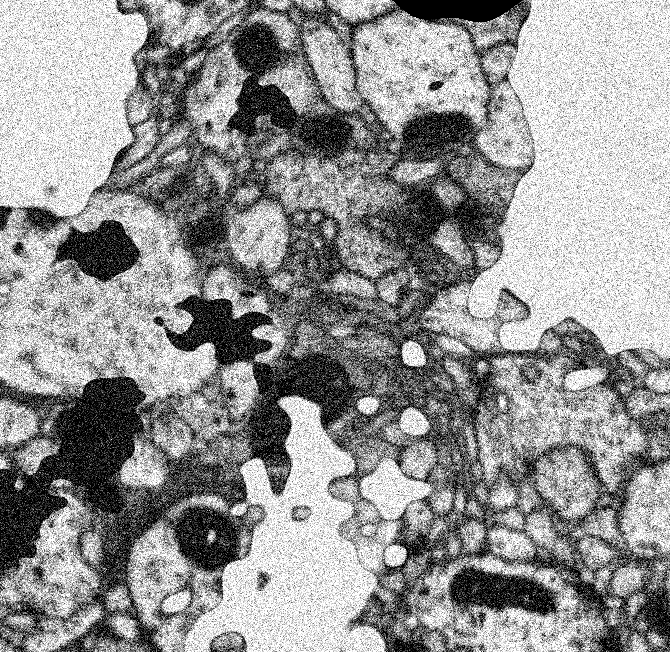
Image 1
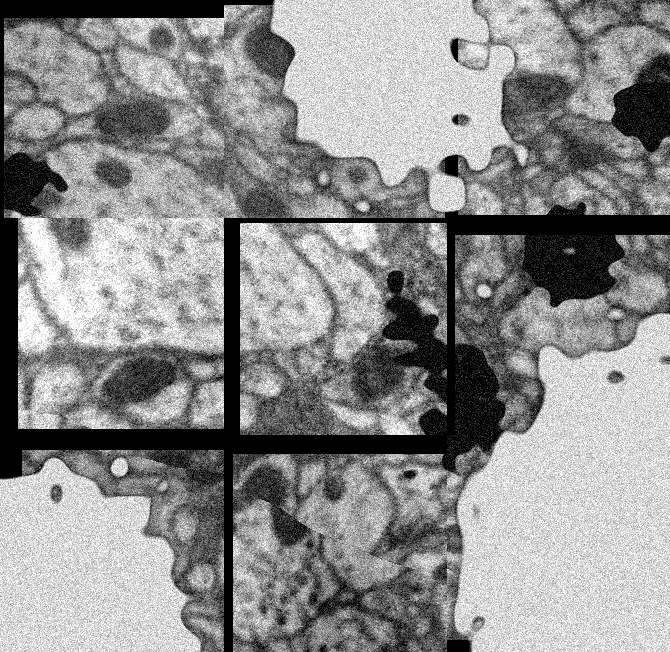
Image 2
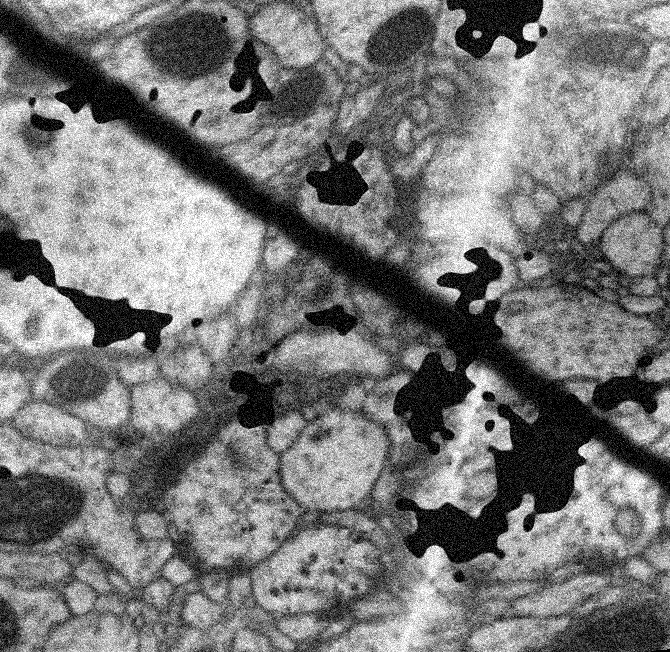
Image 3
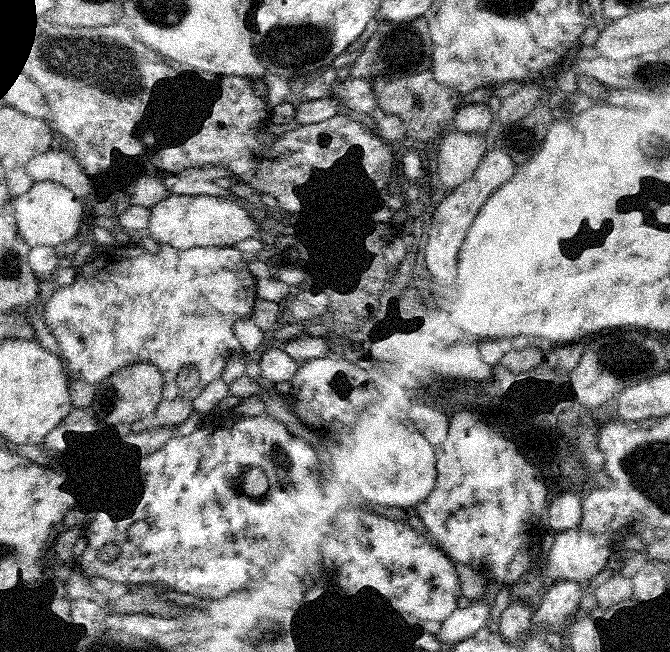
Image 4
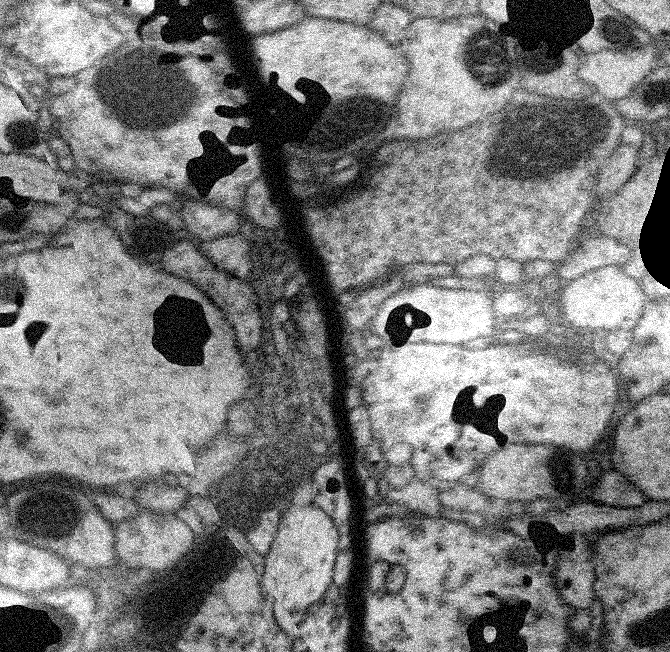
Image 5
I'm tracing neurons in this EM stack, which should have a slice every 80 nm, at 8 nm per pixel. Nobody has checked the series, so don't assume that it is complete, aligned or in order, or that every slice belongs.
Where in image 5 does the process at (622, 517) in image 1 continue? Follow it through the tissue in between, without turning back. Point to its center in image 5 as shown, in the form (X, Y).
(666, 445)

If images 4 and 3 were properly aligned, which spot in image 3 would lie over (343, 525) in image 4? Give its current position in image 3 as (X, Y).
(364, 540)

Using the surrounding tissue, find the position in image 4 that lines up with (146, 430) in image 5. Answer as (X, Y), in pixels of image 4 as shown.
(530, 306)

